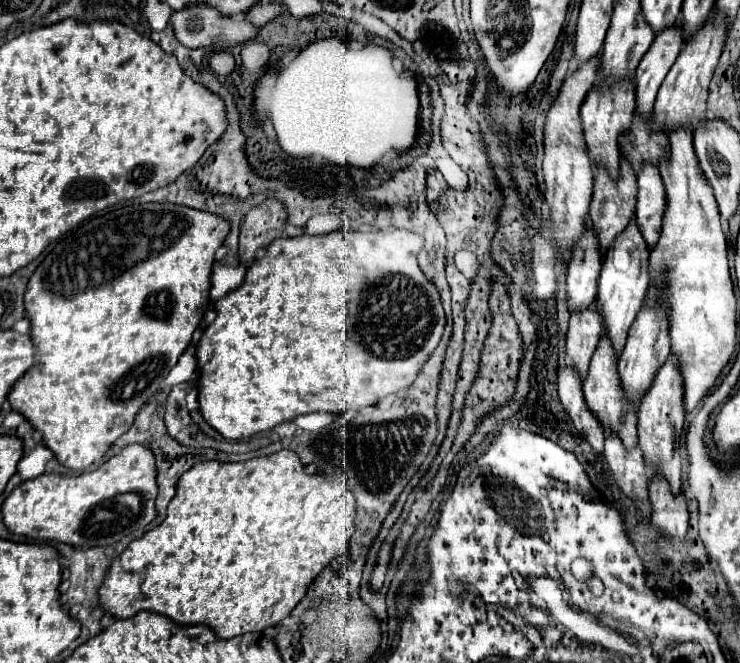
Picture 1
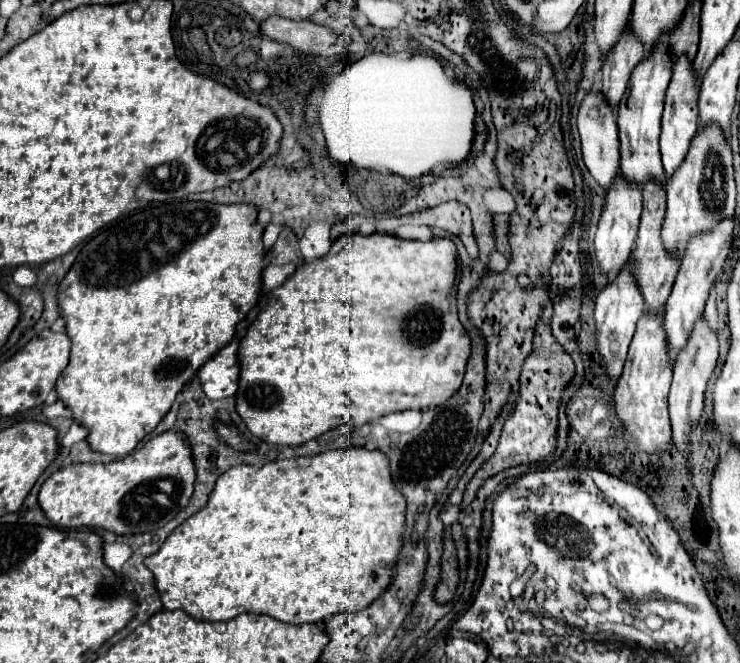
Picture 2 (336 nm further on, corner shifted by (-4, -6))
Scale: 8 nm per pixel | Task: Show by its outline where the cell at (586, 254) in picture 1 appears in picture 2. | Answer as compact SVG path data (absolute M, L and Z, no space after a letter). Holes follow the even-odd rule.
M587 96L581 102L579 114L577 114L577 128L581 136L581 152L583 152L583 162L589 170L589 174L595 178L597 186L603 192L609 192L615 176L619 172L619 136L617 136L617 124L615 124L615 114L605 104L603 96Z

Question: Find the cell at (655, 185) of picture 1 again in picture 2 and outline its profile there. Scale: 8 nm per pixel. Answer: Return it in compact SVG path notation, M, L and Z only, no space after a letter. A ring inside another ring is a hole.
M681 56L675 66L673 66L673 76L667 88L665 96L665 110L663 110L663 120L661 120L661 156L663 156L663 168L667 176L673 176L675 170L681 166L681 162L687 156L689 142L697 134L697 86L695 86L695 76L691 72L691 62Z

